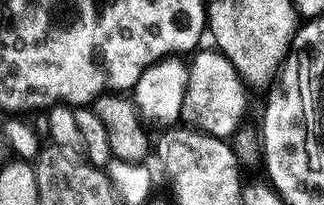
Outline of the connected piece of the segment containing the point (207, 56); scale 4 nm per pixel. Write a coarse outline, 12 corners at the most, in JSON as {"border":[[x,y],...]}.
{"border":[[215,48],[190,61],[182,117],[228,139],[248,113],[240,72]]}

